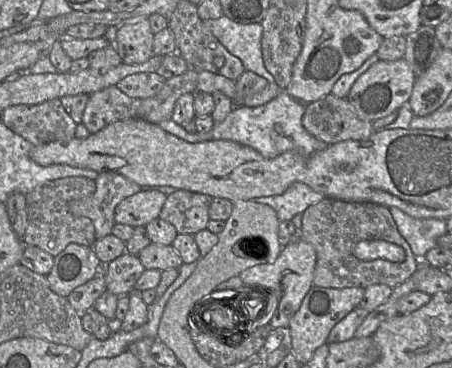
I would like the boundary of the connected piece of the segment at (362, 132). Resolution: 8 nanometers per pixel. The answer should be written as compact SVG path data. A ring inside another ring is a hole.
M332 93L306 105L302 124L311 135L328 145L345 140L366 140L375 133L372 122L361 119L346 98Z

